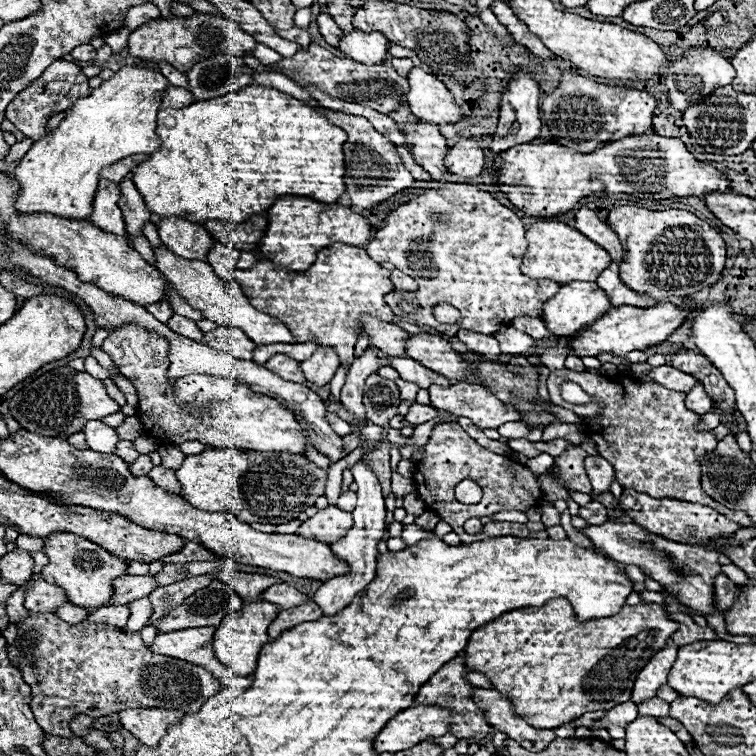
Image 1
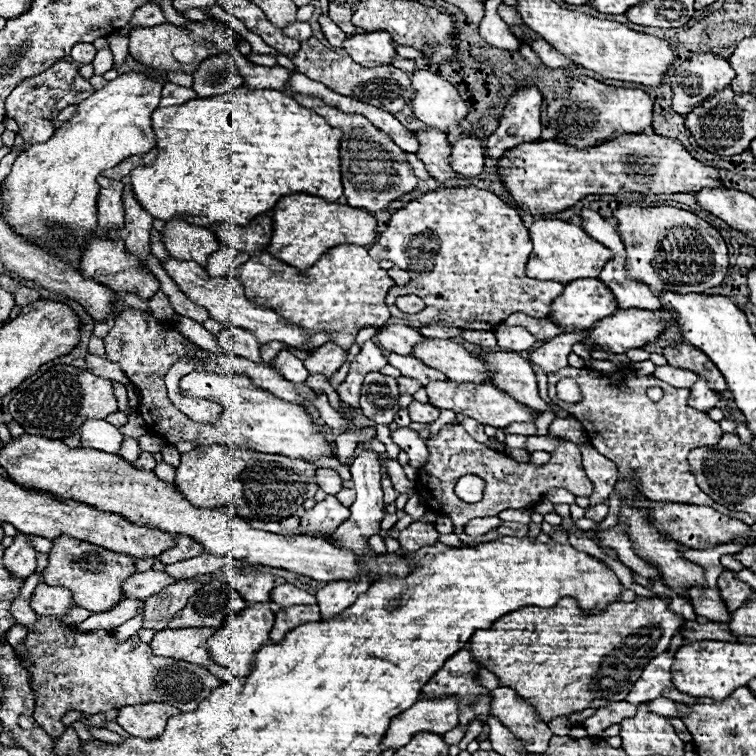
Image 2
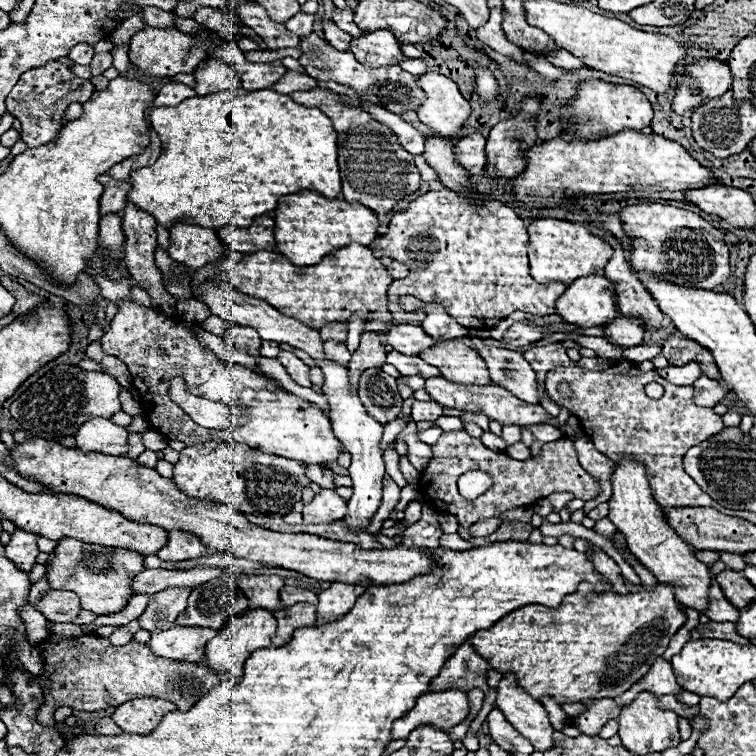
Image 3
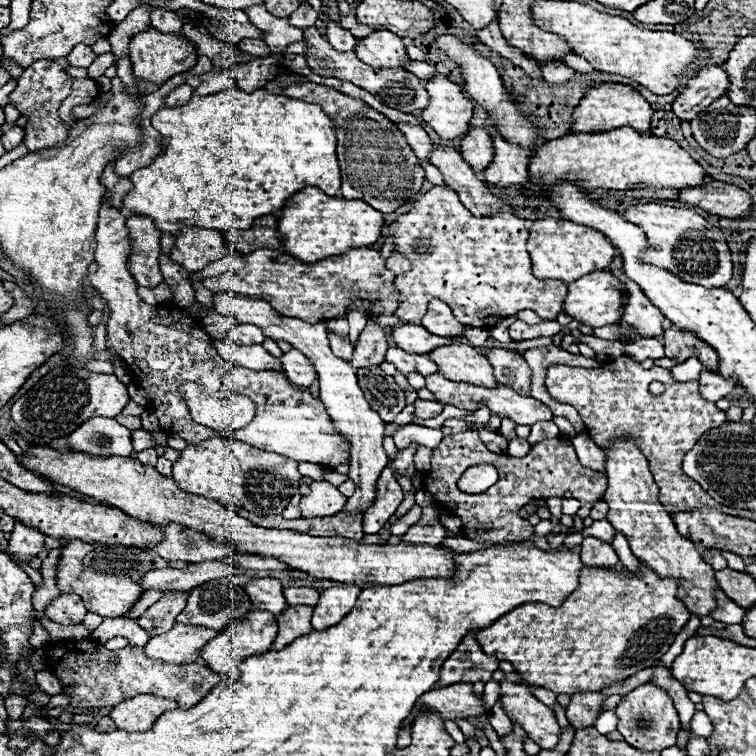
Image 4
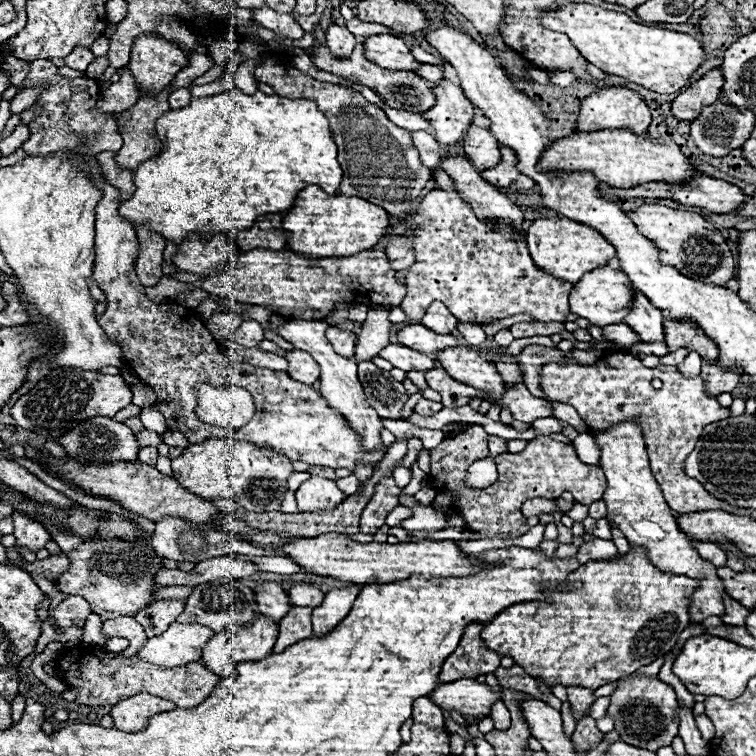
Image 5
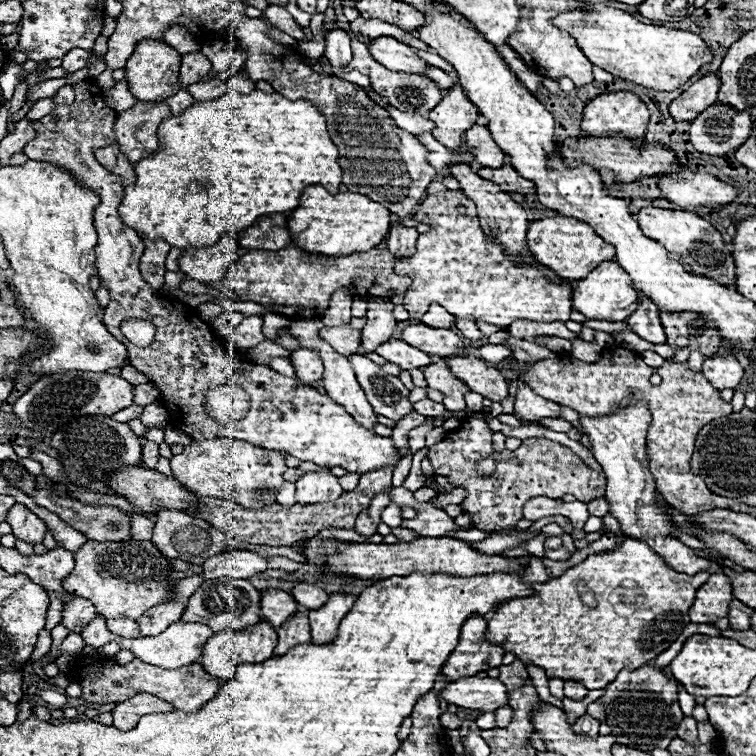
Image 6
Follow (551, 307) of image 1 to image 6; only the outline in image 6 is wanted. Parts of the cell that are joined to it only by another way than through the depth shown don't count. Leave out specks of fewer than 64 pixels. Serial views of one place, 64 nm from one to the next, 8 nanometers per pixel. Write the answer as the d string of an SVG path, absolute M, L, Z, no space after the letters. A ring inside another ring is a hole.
M602 262L586 278L582 278L572 292L574 310L582 312L590 320L626 320L638 308L638 290L632 286L630 276L620 268L618 262Z

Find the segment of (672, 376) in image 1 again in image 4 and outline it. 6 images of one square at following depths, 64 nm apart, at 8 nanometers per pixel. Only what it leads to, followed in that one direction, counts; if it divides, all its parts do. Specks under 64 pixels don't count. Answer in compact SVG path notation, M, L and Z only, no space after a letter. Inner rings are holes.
M688 358L684 360L682 364L676 364L670 368L672 370L672 376L680 382L690 382L690 380L698 380L700 376L700 370L702 370L702 364L698 358Z

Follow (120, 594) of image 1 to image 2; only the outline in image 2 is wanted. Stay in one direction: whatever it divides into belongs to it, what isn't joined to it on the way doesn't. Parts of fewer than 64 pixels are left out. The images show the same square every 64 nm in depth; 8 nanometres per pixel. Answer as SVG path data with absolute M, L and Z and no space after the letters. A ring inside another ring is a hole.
M160 570L136 572L132 578L128 578L128 582L124 582L124 598L146 600L148 596L160 592L162 588L166 588L168 584L174 584L174 582L178 582L178 580Z

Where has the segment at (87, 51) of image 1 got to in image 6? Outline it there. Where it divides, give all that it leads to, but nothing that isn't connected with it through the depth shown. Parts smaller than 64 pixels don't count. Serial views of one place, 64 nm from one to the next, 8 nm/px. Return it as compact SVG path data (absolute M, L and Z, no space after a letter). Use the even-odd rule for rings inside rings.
M80 48L70 50L70 54L66 54L62 58L62 68L66 72L76 72L76 70L80 70L80 68L86 66L88 58L90 58L90 52L86 52L86 50L80 50Z

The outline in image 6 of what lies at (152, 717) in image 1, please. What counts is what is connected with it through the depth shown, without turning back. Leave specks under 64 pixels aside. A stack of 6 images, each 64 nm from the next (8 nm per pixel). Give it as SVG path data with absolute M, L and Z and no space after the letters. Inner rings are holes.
M142 692L142 694L136 694L132 696L130 700L126 702L120 702L116 704L116 708L112 710L112 716L114 716L114 728L120 728L120 730L132 730L132 726L136 726L136 722L144 716L144 714L152 714L152 712L170 712L174 706L154 694L148 694L148 692Z

